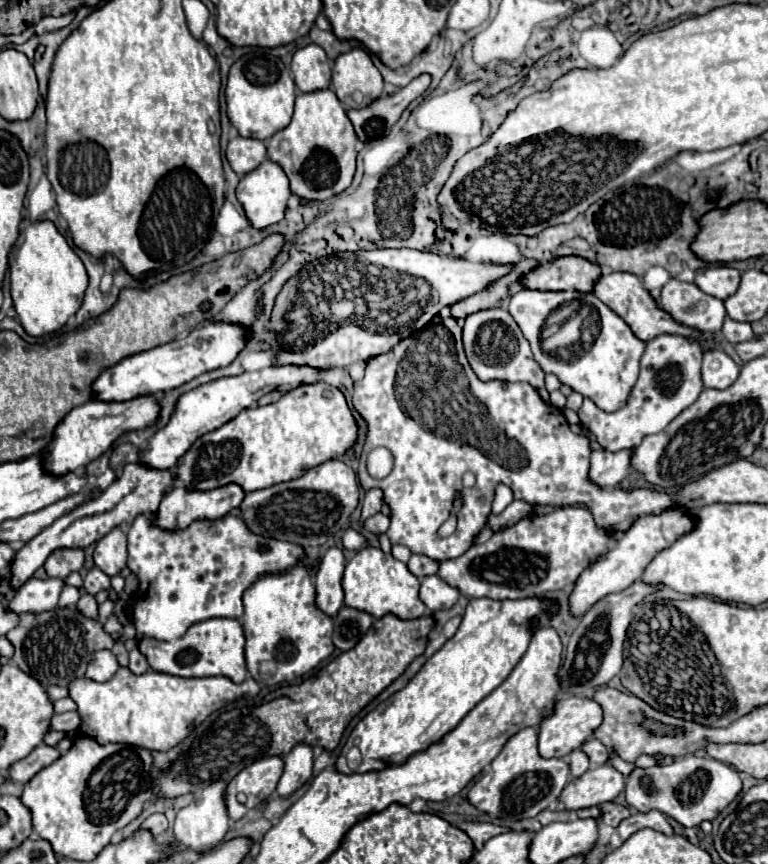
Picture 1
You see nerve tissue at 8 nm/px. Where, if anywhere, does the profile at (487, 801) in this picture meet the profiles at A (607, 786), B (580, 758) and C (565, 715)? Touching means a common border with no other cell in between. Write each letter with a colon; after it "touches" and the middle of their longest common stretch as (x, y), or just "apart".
A: touches (564, 787)
B: touches (569, 767)
C: touches (538, 749)

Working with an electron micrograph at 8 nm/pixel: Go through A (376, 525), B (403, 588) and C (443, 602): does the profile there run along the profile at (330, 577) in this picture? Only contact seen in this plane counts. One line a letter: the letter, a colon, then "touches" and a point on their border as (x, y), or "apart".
A: apart
B: touches (341, 583)
C: apart

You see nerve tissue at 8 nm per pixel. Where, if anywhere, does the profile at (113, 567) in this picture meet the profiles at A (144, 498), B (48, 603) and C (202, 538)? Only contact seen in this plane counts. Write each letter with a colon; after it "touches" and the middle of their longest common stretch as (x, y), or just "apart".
A: touches (108, 532)
B: apart
C: touches (126, 546)

